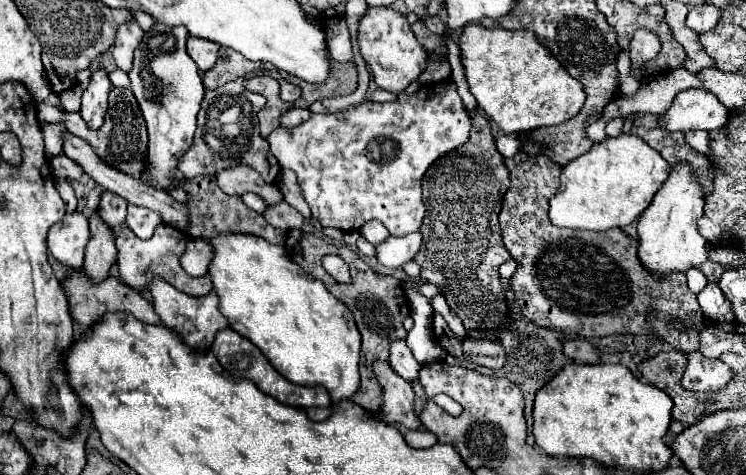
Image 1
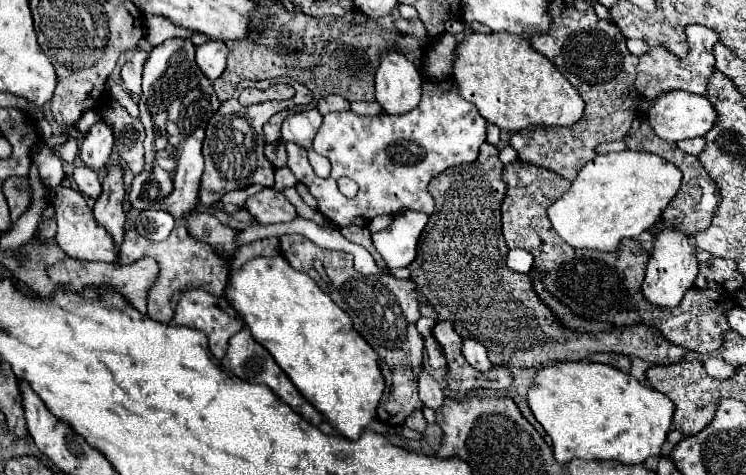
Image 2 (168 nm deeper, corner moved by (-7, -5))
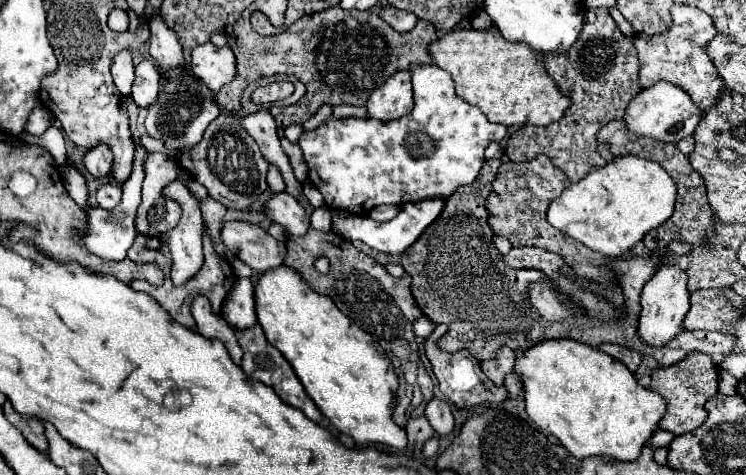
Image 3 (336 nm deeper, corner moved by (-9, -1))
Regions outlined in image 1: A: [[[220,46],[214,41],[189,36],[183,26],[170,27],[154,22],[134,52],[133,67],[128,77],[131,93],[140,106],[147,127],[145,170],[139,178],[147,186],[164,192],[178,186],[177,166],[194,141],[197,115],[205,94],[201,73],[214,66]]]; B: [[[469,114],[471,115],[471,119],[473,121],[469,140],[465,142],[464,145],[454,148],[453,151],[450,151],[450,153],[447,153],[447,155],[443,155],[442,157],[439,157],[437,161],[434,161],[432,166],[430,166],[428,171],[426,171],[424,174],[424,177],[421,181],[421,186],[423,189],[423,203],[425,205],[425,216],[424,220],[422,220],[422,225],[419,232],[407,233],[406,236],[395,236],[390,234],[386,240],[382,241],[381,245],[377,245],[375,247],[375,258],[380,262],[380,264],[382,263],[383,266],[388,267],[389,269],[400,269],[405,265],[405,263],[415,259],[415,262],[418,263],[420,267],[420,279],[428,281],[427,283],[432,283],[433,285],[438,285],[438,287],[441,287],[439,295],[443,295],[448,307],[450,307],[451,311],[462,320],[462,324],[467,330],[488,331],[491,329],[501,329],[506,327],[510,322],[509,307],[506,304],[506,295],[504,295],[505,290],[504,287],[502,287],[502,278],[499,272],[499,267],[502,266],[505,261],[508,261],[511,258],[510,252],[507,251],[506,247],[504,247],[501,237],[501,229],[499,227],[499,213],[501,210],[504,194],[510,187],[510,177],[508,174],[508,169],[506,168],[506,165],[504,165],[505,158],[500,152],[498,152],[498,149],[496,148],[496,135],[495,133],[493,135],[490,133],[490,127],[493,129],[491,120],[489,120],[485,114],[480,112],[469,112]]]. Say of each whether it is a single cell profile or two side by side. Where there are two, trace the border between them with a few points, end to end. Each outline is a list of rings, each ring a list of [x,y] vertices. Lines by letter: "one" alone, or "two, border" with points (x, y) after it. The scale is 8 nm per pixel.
A: two, border (188, 35), (186, 51), (200, 73)
B: two, border (420, 232), (421, 245), (415, 253), (415, 258)

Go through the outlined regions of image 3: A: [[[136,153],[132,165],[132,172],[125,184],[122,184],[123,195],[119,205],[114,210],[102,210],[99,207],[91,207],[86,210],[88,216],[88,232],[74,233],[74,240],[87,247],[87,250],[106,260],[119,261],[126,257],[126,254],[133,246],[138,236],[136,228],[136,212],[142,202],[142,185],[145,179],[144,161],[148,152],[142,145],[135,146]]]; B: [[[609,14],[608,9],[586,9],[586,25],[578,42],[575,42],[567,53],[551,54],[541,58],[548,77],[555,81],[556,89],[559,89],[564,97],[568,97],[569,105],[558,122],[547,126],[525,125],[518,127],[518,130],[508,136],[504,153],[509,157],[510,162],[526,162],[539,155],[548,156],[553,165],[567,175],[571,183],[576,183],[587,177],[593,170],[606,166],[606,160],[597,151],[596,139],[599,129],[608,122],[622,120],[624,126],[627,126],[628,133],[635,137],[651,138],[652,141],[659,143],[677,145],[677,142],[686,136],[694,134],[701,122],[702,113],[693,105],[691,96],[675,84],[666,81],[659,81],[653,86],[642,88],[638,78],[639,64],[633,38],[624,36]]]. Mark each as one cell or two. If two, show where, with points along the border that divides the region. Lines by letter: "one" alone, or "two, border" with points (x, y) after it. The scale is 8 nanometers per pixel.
A: one
B: two, border (642, 88), (627, 104), (622, 119)

